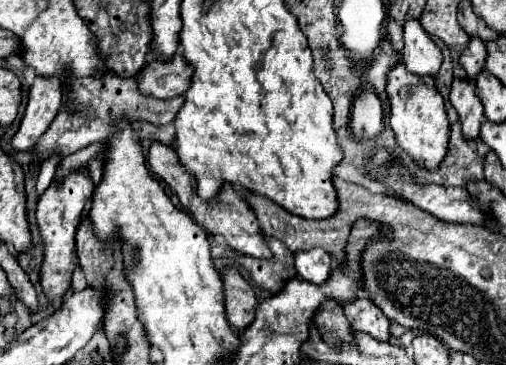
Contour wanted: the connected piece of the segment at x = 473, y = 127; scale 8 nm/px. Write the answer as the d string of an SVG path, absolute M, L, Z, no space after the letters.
M455 79L449 99L459 115L459 121L463 127L463 139L475 141L479 137L479 127L481 127L481 121L485 119L485 115L483 115L483 105L481 105L473 85L465 79L463 81Z

